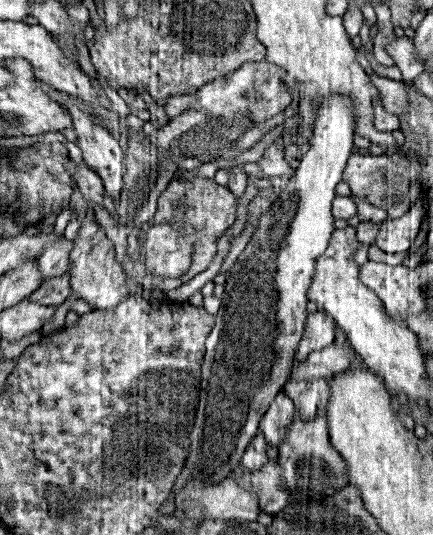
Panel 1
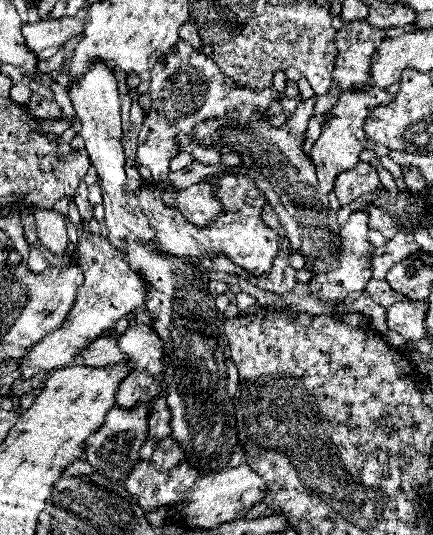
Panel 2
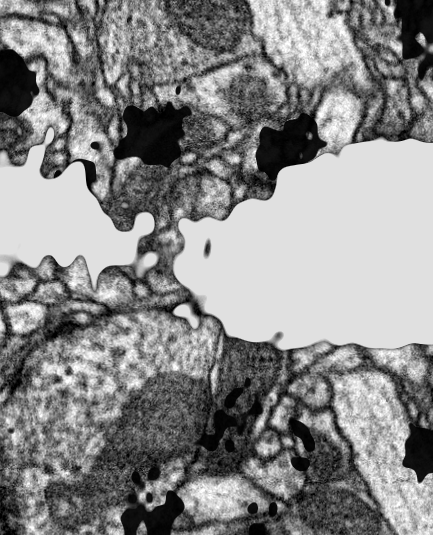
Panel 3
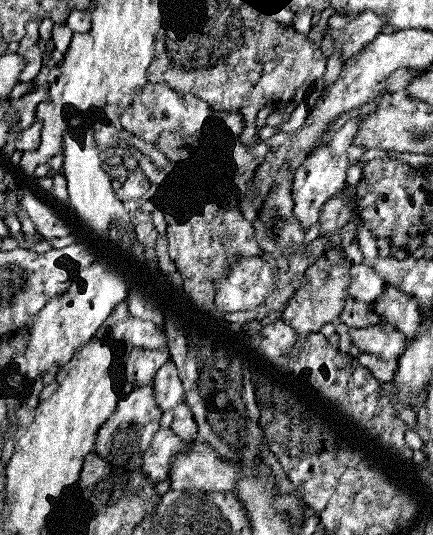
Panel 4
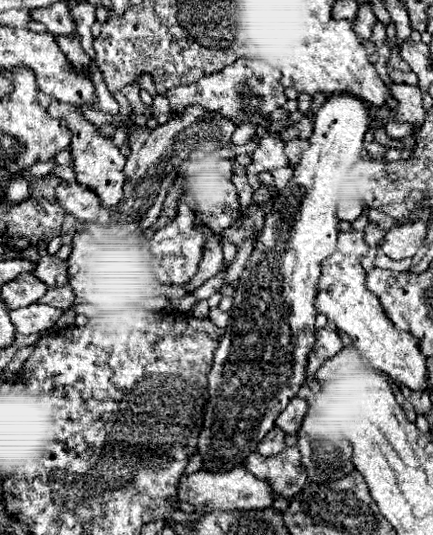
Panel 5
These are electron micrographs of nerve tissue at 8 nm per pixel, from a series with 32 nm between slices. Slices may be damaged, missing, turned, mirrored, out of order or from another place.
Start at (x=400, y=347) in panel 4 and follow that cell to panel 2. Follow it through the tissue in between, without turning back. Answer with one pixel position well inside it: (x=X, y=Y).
(x=407, y=317)

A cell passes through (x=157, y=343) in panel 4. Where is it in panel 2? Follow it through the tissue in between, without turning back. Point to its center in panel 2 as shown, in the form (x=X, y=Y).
(x=100, y=353)

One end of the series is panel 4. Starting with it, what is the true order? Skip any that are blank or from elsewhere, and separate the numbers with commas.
4, 1, 5, 3, 2

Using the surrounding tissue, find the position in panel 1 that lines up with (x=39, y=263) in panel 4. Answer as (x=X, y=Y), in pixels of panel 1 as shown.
(x=413, y=280)

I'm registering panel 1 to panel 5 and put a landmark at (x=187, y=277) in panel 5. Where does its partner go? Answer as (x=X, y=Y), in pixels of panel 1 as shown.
(x=182, y=269)

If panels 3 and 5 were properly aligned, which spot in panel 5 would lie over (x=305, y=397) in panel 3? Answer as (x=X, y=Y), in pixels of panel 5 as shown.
(x=313, y=399)

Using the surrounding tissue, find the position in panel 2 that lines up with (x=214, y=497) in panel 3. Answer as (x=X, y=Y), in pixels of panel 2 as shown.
(x=221, y=498)

